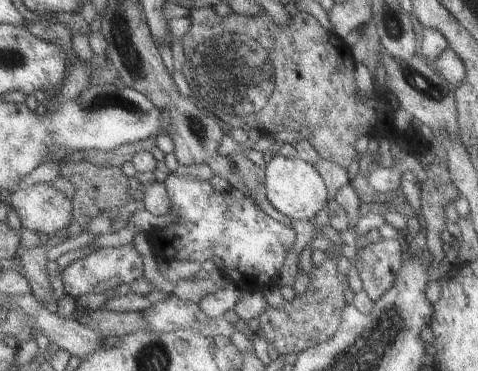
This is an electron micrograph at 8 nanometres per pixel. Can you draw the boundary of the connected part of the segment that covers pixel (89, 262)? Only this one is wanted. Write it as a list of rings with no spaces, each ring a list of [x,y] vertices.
[[[132,242],[118,246],[118,248],[102,247],[100,250],[90,252],[86,258],[80,258],[76,262],[68,264],[62,272],[61,279],[65,292],[74,297],[86,293],[104,294],[106,290],[118,285],[130,284],[134,280],[142,278],[143,264],[142,256]]]

